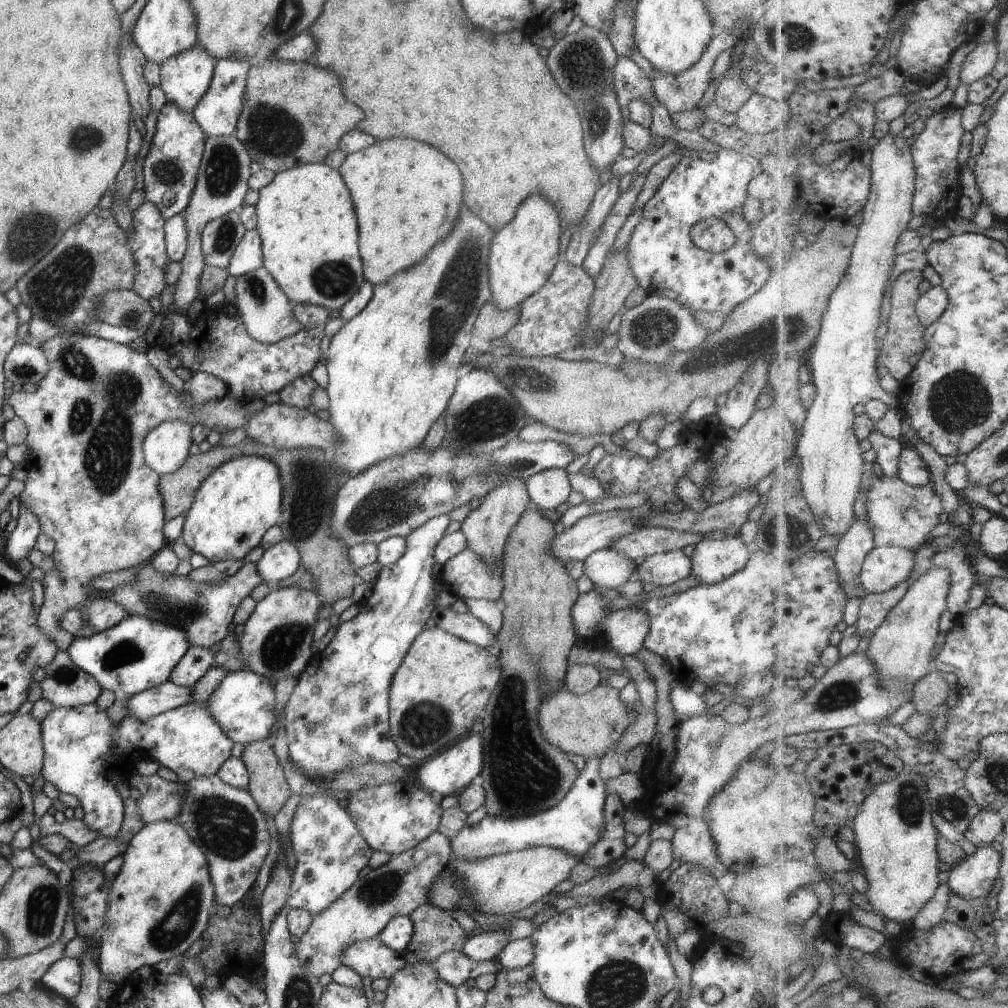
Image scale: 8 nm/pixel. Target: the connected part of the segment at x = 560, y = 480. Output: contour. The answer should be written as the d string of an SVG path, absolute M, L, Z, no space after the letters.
M548 468L525 479L531 503L540 509L553 509L565 501L570 484L565 469Z

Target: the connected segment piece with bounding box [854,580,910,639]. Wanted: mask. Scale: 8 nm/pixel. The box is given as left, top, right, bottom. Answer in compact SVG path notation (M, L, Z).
M903 580L899 586L884 593L869 593L861 598L860 614L854 627L859 630L859 636L870 639L875 630L880 627L892 608L907 594L910 586Z

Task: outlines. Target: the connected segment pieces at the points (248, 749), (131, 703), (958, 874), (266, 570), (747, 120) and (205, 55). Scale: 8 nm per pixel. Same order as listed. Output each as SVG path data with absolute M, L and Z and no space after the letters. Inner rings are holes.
M267 737L250 742L245 745L240 757L248 774L247 791L259 810L270 817L281 810L291 794L281 765L273 753L272 741Z
M167 679L157 686L128 697L125 700L128 715L146 719L184 705L190 700L193 687L193 685L182 687Z
M998 843L977 846L957 867L949 869L950 890L963 898L987 897L993 890L995 880L1000 878L1002 852Z
M287 538L264 550L256 562L261 580L271 587L293 574L298 566L300 566L300 554Z
M753 92L735 113L733 125L743 132L762 135L779 127L789 127L790 114L790 101L774 101Z
M191 45L160 65L159 88L179 110L191 111L209 86L216 58L199 45Z

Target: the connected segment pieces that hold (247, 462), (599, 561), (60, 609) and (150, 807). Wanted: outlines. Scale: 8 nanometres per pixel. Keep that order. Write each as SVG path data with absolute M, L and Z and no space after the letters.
M241 455L218 466L197 487L192 503L186 510L179 538L200 557L201 562L242 561L243 557L259 545L261 536L276 524L281 510L282 486L275 463L257 455Z
M609 547L592 552L582 563L583 574L595 587L612 589L631 580L634 575L634 561Z
M67 333L44 340L39 348L48 362L43 378L36 384L34 392L12 392L7 404L15 415L21 417L28 430L24 443L29 448L25 464L29 475L24 481L23 490L17 495L19 506L23 505L36 514L40 533L50 536L55 546L53 568L44 572L42 578L43 597L36 614L36 625L55 643L58 650L65 651L73 640L72 635L60 629L59 619L65 612L90 602L96 593L90 585L91 581L104 572L146 564L167 544L162 533L165 520L158 487L161 475L145 464L142 451L145 435L156 424L162 420L181 419L191 426L202 423L211 430L225 432L243 426L247 420L245 439L262 445L276 449L313 446L323 450L335 448L336 430L333 425L307 409L273 403L245 418L243 411L247 402L225 396L198 405L184 391L184 402L194 408L194 412L190 412L179 404L177 394L163 381L161 374L149 365L145 353L138 353L130 349L129 345L95 336Z
M158 775L138 776L140 795L136 802L139 816L145 823L171 821L182 805L182 784L165 781Z

